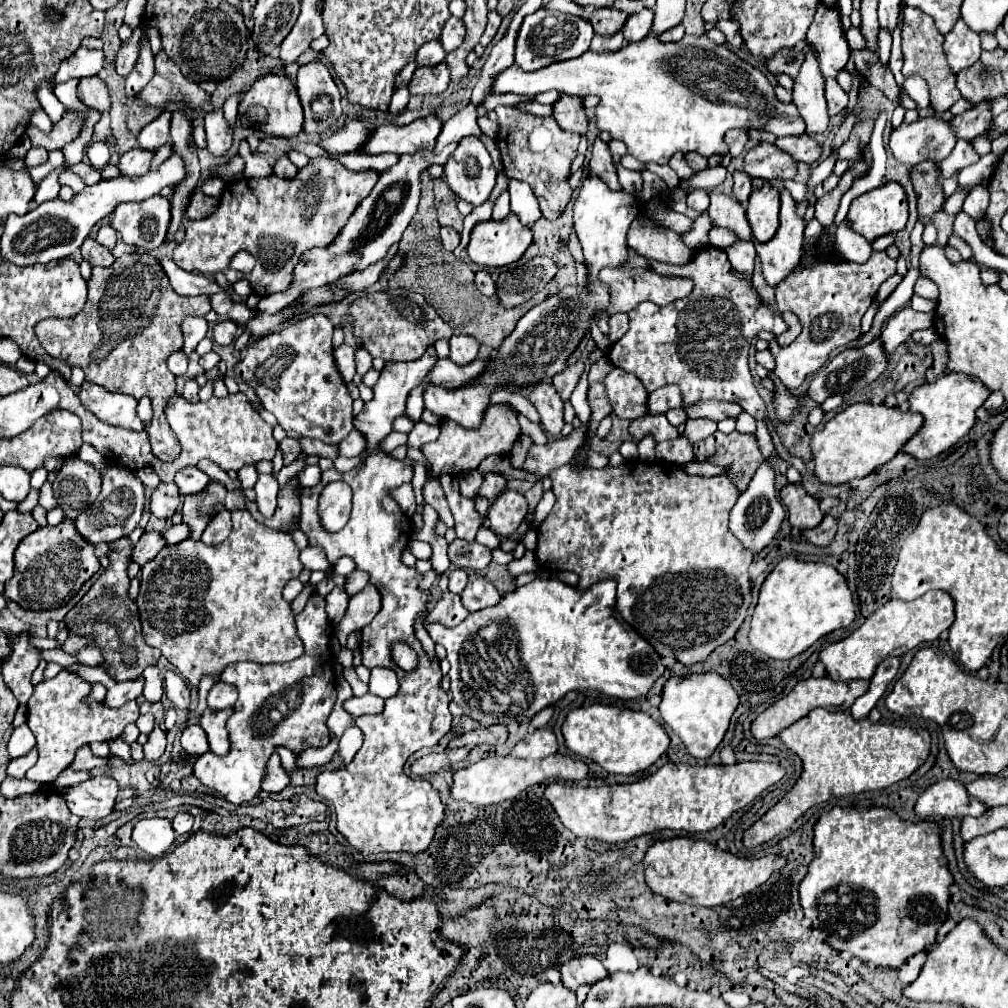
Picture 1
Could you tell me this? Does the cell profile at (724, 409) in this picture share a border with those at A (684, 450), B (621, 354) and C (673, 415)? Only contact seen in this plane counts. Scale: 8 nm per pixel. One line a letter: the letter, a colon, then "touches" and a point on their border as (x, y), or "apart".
A: apart
B: touches (718, 400)
C: touches (686, 412)

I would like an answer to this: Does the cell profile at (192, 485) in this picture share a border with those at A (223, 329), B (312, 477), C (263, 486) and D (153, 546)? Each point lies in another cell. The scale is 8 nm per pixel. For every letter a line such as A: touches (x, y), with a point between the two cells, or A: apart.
A: apart
B: apart
C: apart
D: apart

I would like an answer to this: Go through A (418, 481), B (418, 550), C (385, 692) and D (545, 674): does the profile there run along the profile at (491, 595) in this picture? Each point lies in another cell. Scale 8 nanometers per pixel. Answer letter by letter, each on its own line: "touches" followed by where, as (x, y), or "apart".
A: apart
B: apart
C: apart
D: touches (487, 606)

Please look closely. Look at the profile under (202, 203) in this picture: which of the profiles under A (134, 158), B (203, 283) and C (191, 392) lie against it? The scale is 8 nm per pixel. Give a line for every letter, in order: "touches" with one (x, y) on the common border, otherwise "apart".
A: apart
B: apart
C: apart

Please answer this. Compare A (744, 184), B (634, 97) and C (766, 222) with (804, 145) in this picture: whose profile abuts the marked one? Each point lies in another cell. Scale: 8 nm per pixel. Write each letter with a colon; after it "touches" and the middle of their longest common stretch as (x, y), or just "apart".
A: apart
B: touches (791, 135)
C: apart

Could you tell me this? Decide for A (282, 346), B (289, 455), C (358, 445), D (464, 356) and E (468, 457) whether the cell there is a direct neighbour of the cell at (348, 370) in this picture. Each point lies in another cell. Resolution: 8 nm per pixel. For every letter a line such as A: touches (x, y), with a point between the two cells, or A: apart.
A: touches (337, 367)
B: apart
C: apart
D: apart
E: apart

